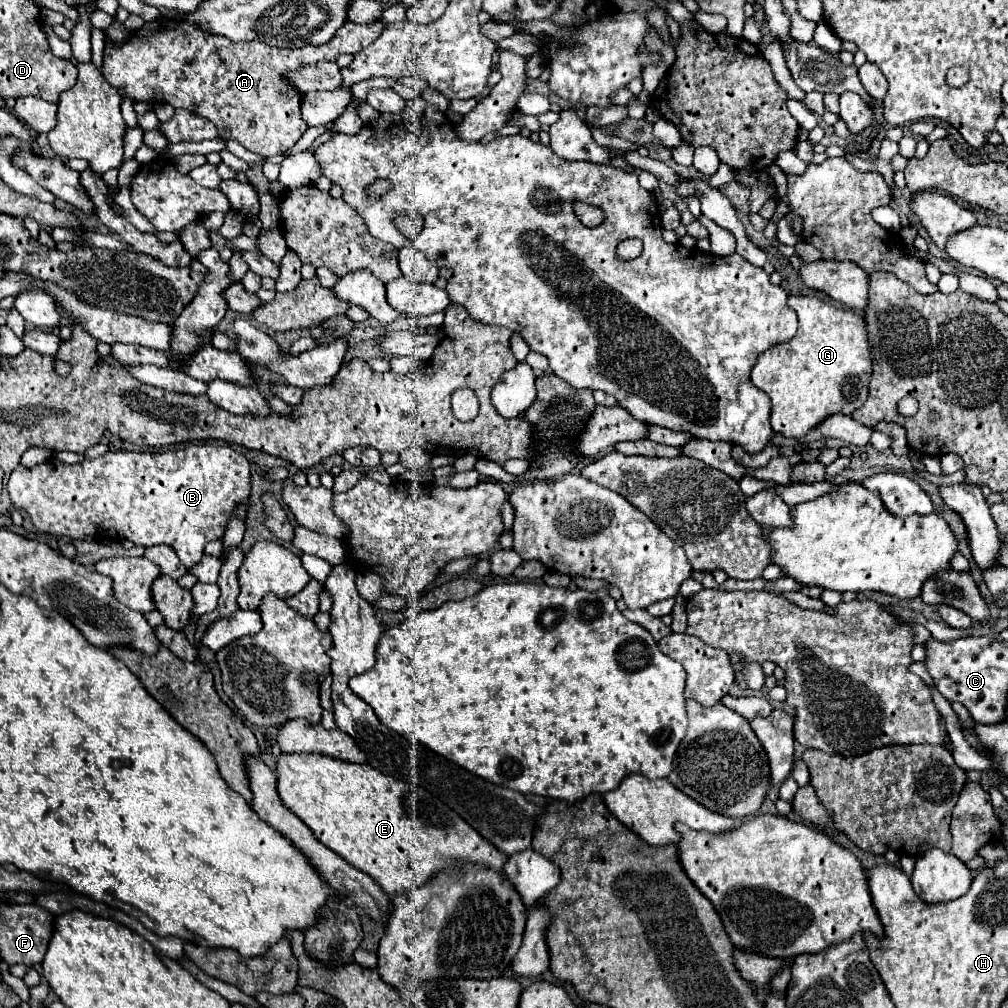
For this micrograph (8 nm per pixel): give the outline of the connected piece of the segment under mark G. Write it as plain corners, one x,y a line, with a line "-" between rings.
790,296
788,304
798,314
798,332
790,342
772,346
762,358
758,358
752,368
752,382
772,400
772,428
786,438
802,438
828,416
852,414
866,402
870,382
870,344
864,318
848,308
834,306
816,296

